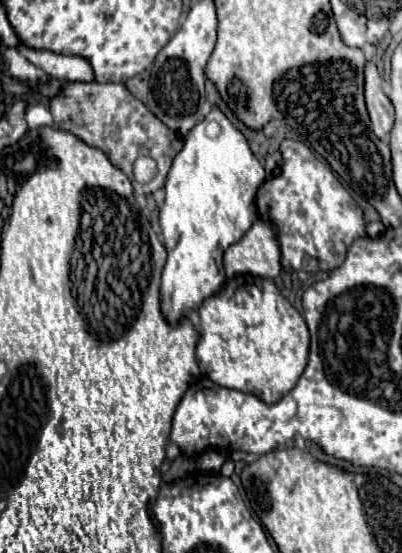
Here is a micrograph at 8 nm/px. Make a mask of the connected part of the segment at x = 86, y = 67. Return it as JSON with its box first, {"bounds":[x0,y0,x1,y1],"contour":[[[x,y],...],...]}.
{"bounds":[18,44,94,82],"contour":[[[20,44],[18,52],[24,58],[28,58],[34,66],[48,72],[52,78],[68,80],[68,82],[92,82],[94,80],[92,68],[84,58],[54,54],[48,50],[32,50],[32,48],[26,48],[24,44]]]}

